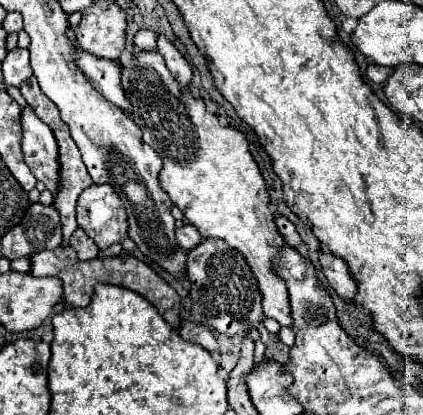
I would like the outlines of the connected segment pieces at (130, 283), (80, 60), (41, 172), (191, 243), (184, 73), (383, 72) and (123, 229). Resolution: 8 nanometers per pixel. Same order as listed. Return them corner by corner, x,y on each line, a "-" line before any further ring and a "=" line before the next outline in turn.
55,248
55,250
43,250
39,254
31,256
31,274
33,276
55,276
63,280
63,288
65,288
65,300
75,306
75,308
83,308
91,302
95,284
117,284
123,288
129,288
133,292
139,292
145,300
149,300
159,314
163,316
163,320
173,326
175,330
179,330
181,326
181,318
179,318
179,294
145,262
137,260
135,256
129,254
121,254
117,258
93,258
87,262
81,262
75,254
73,248
=
77,50
77,64
89,78
91,86
101,92
109,102
117,104
123,112
131,114
133,106
127,98
127,92
121,86
121,66
119,62
95,58
83,50
=
31,108
23,110
23,156
33,176
45,184
45,188
55,196
61,188
61,164
57,140
=
191,224
179,226
175,234
177,234
177,242
179,242
179,246
183,246
185,250
191,250
191,248
195,248
197,244
203,242
203,238
201,238
199,232
197,232
197,228
191,226
=
163,34
157,38
157,46
159,46
161,56
165,58
167,68
171,70
171,74
173,74
175,80
179,82
179,86
181,86
181,88
189,88
189,86
191,86
193,72
191,72
191,66
187,64
187,60
183,58
183,54
181,54
=
379,64
367,66
367,76
369,76
371,82
385,82
391,74
393,74
391,68
385,68
385,66
379,66
=
93,184
81,192
77,200
77,224
87,232
89,238
95,240
95,244
101,250
109,248
111,244
121,244
127,238
127,230
129,230
125,204
109,184
103,184
103,186

